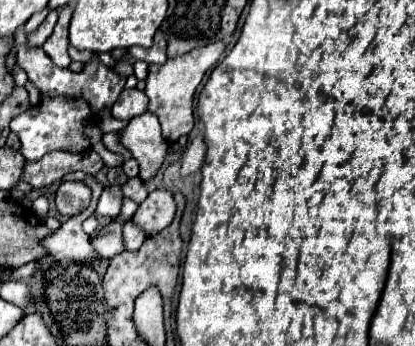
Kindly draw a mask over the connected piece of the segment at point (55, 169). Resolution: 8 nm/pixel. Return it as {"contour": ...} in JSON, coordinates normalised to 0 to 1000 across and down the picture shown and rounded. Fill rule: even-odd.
{"contour":[[[205,436],[205,442],[113,442],[99,465],[60,465],[51,523],[65,523],[84,546],[94,540],[118,540],[133,535],[152,517],[157,500],[171,494],[200,494],[210,506],[229,500],[229,488],[243,488],[248,465],[229,436]]]}

